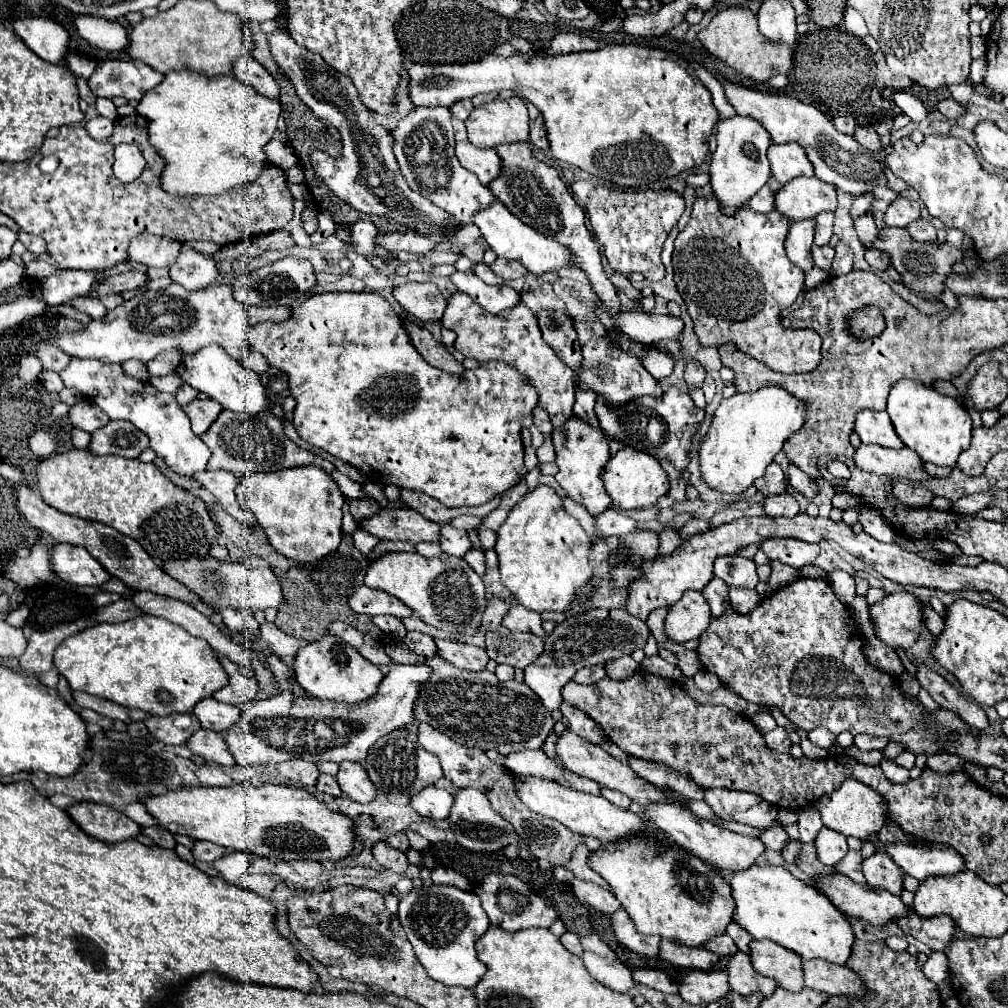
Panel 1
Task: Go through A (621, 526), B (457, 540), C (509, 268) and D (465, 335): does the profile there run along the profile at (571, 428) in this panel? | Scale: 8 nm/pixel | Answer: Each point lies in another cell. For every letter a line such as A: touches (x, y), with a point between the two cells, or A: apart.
A: touches (602, 512)
B: apart
C: apart
D: touches (563, 422)

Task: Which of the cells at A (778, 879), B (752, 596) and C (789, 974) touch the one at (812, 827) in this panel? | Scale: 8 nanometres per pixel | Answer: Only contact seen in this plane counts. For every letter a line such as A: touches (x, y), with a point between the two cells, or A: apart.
A: apart
B: apart
C: apart

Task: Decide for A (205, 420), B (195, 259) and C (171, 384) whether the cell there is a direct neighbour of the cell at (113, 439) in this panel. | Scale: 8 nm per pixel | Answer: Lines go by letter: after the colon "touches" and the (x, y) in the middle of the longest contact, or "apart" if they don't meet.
A: apart
B: apart
C: apart

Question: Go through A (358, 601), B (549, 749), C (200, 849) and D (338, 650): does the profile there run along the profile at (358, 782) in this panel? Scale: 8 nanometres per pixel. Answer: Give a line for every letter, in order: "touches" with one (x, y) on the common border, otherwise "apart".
A: apart
B: apart
C: apart
D: apart

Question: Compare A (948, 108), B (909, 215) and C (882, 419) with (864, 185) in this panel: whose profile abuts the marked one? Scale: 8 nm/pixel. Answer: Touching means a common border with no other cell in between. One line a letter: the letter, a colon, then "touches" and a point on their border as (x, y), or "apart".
A: apart
B: apart
C: apart

